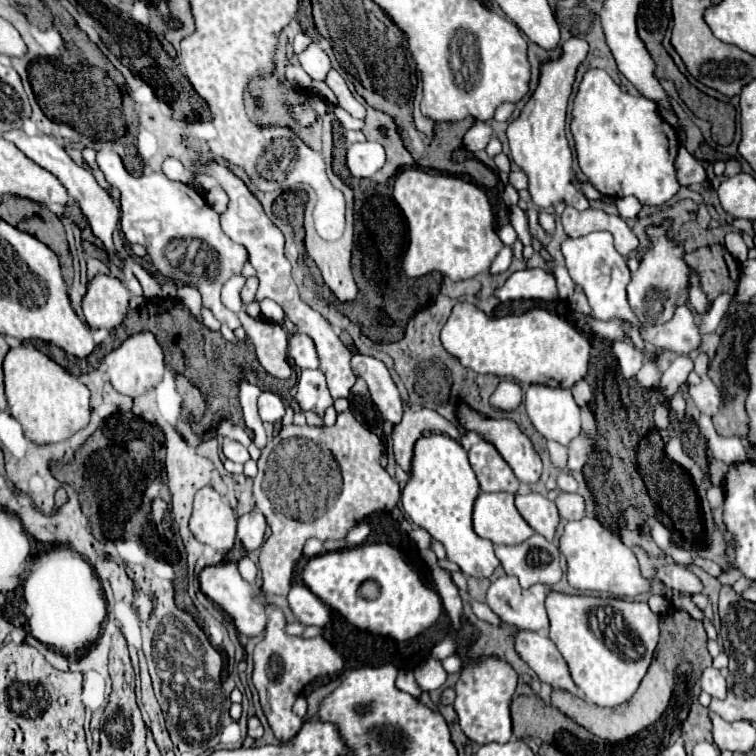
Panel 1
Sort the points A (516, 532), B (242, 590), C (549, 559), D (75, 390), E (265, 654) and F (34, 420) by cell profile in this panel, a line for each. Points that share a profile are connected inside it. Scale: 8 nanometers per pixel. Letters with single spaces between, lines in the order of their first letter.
A
B
C
D F
E

